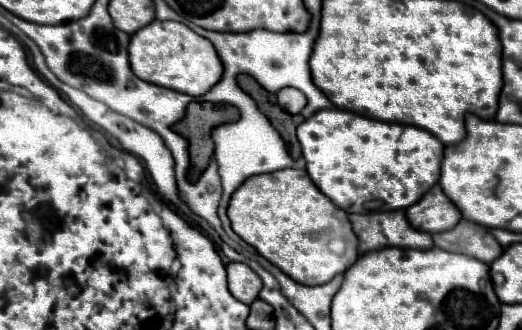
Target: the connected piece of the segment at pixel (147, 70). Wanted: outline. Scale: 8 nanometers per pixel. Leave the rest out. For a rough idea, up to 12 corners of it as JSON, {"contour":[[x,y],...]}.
{"contour":[[153,20],[129,44],[141,80],[203,96],[221,80],[215,46]]}

